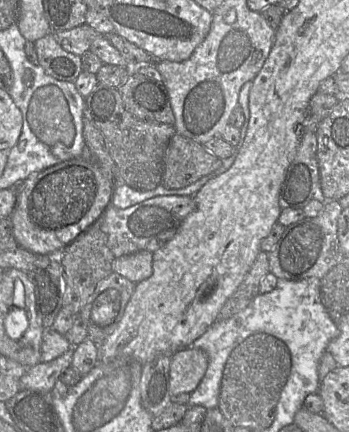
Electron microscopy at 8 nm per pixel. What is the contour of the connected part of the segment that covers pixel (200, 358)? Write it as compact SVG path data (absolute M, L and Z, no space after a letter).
M186 347L175 352L170 364L170 395L191 394L204 377L207 367L208 354L202 349Z

